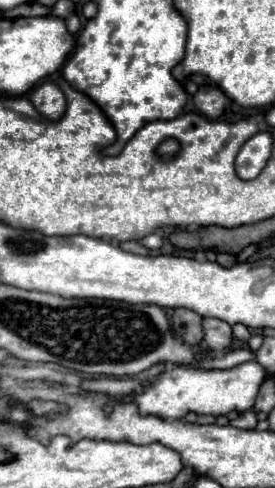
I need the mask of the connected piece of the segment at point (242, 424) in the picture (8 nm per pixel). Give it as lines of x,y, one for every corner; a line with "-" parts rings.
244,411
230,421
230,425
238,429
254,429
256,427
256,413
254,411

